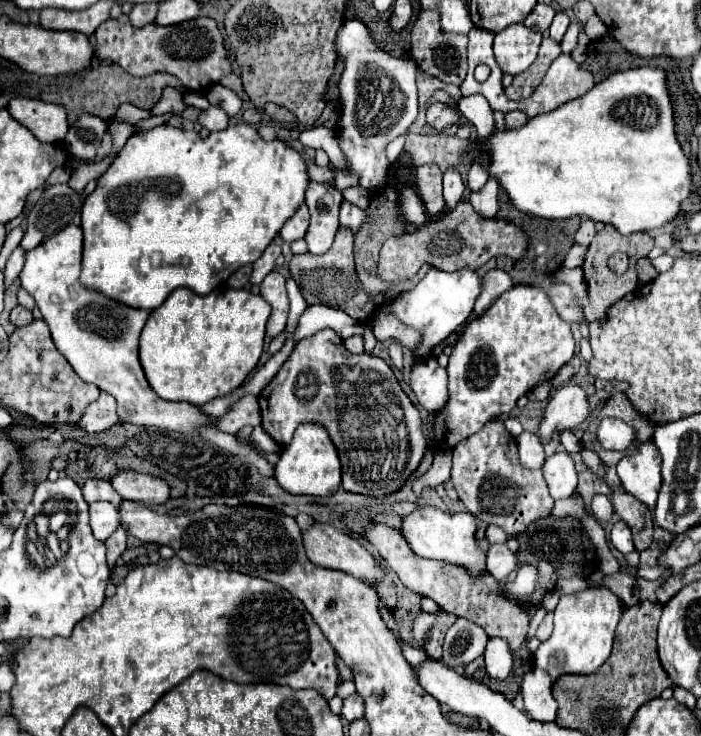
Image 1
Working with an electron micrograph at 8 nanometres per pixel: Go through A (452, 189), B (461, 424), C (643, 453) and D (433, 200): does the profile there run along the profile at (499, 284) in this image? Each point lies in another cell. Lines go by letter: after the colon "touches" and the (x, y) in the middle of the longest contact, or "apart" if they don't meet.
A: apart
B: touches (495, 300)
C: apart
D: apart

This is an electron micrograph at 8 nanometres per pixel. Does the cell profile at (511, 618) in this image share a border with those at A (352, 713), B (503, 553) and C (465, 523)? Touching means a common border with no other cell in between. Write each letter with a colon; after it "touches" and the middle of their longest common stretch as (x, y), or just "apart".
A: apart
B: touches (495, 578)
C: touches (437, 559)

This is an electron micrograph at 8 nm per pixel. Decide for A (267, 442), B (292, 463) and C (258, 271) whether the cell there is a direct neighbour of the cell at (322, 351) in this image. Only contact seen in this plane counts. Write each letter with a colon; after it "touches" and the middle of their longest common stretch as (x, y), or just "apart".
A: touches (270, 436)
B: touches (331, 442)
C: apart

